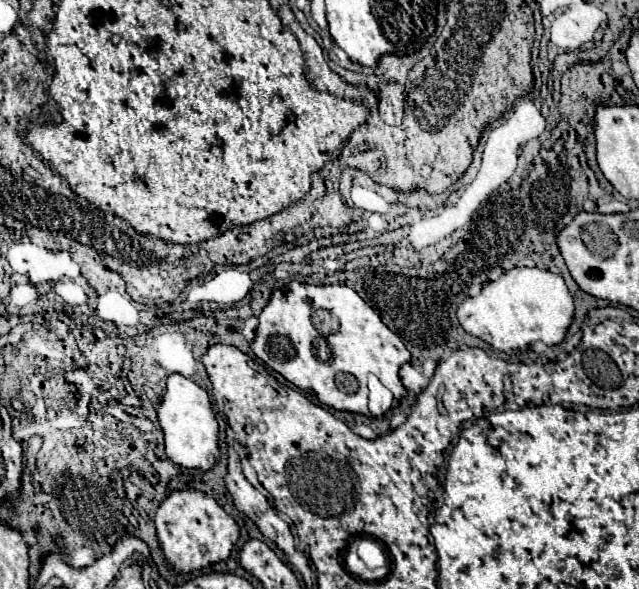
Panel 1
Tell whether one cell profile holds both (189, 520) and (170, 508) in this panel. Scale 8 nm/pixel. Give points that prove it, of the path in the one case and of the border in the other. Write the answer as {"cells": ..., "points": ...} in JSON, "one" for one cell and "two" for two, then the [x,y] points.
{"cells":"one","points":[[181,515]]}

